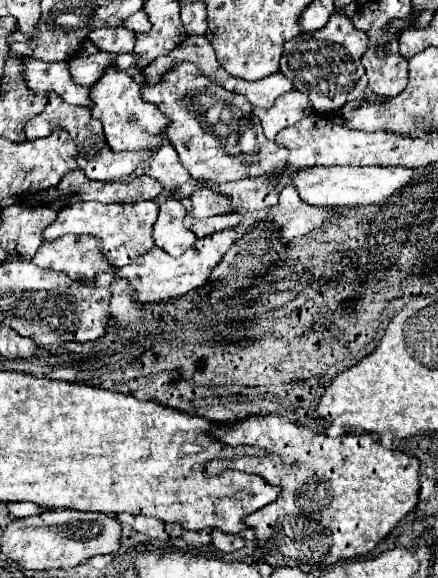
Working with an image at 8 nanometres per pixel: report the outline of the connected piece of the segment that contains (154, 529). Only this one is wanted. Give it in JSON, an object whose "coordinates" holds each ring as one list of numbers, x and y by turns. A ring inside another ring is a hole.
{"coordinates":[[138,515,136,517,136,523,134,523,134,529,138,533,144,533,148,535,150,539,156,539,156,541,168,541,168,535,164,531,164,523,154,519,154,517,142,517]]}

